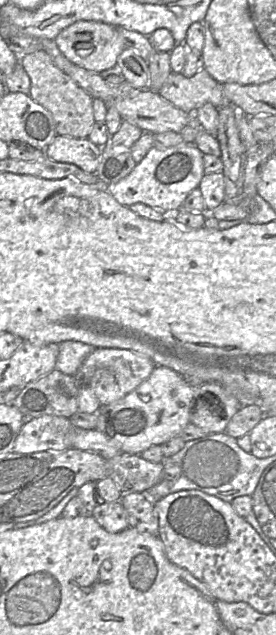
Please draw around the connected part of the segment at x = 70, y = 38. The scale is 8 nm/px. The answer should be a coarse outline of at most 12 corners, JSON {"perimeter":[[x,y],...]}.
{"perimeter":[[80,20],[55,38],[74,65],[114,67],[126,48],[115,26]]}

